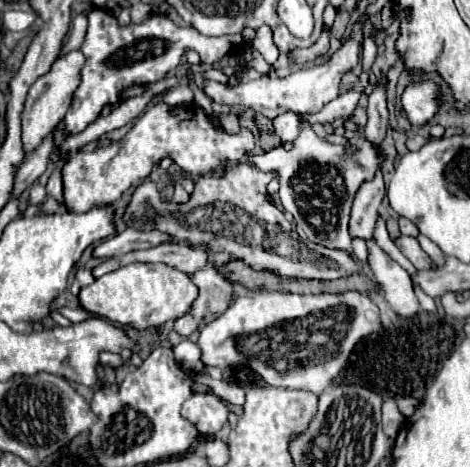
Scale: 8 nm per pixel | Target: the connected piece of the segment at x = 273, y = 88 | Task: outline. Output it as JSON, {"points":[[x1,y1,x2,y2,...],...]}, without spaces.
{"points":[[354,25,354,31,348,39,344,39,342,47,330,57,328,63,310,67,310,69,302,69,296,71,284,79,280,77,266,77,262,75,260,79,248,81,248,83,236,83,236,85,228,85,228,83,218,83,218,81,210,81,204,79,204,93,220,103,220,105,228,105,228,107,240,107,240,109,254,109,270,119,274,119,278,113,286,113,286,111,296,111,296,113,316,113,320,111,326,103,330,103,332,99,338,97,338,83,342,79,342,75,346,71,350,71,356,63,358,63,358,51,362,45,362,25]]}

